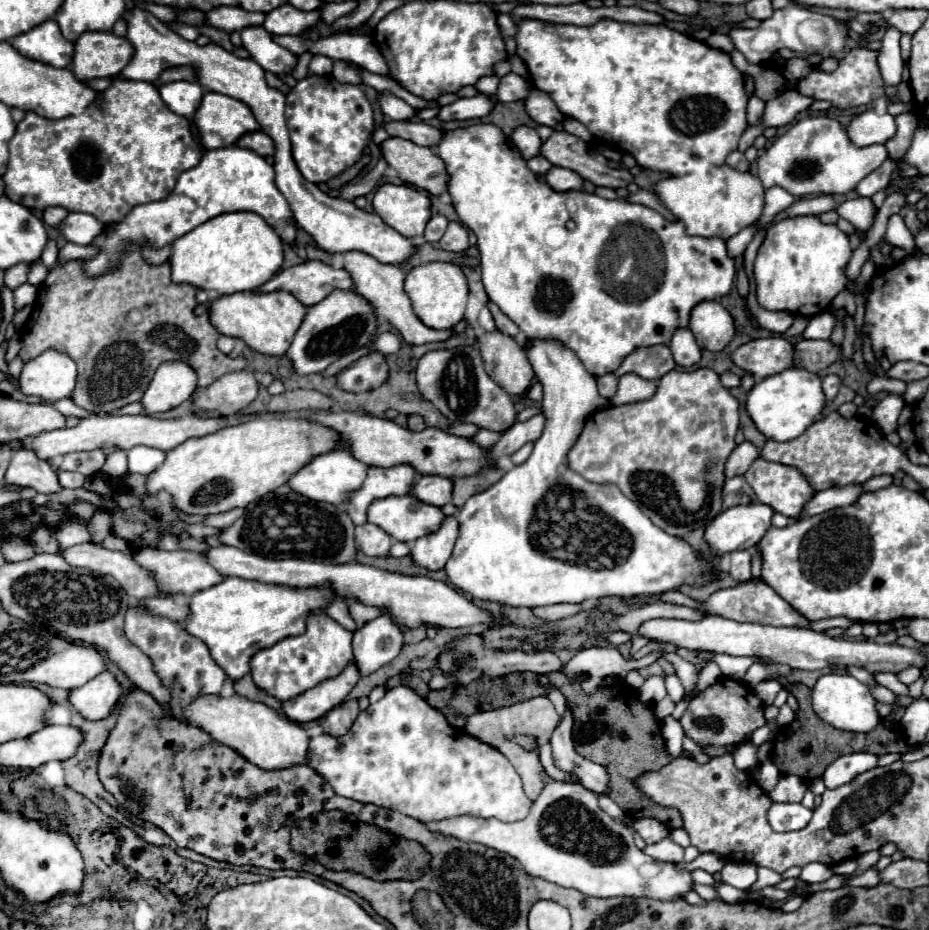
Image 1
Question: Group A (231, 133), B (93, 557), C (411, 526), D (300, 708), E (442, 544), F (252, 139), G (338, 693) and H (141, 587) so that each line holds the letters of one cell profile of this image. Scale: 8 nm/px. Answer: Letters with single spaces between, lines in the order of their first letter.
A
B H
C
D G
E
F

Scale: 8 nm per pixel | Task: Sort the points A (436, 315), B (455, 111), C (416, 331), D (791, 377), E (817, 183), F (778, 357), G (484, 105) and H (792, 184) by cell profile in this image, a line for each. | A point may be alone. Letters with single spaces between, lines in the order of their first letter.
A
B G
C
D
E H
F

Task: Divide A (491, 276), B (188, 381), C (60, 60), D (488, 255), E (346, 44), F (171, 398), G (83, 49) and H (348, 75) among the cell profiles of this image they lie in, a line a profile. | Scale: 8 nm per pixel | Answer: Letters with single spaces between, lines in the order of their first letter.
A D
B F
C
E
G
H

